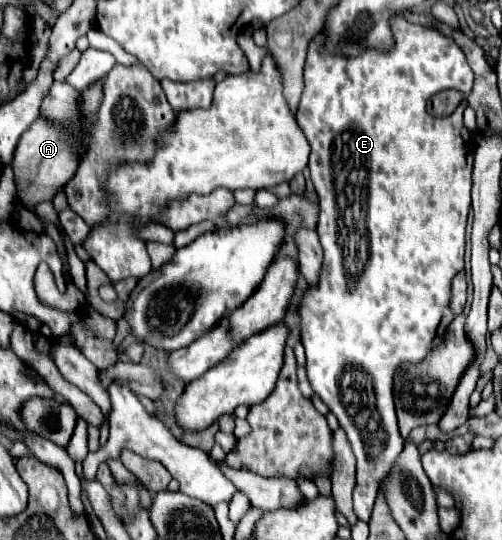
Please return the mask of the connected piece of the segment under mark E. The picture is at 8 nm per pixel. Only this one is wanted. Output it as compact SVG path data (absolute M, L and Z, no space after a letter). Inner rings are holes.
M395 17L391 21L393 35L395 35L395 47L389 53L379 53L379 51L365 51L359 57L335 57L323 49L325 33L319 33L313 43L309 45L307 53L307 63L305 63L305 91L301 95L299 111L297 111L297 123L301 131L305 133L309 145L311 145L311 157L309 157L309 169L311 169L311 179L315 185L315 191L319 195L319 223L317 223L317 233L319 241L323 245L323 265L319 271L319 281L315 285L309 285L301 305L299 305L299 319L301 319L301 343L305 347L307 355L307 377L313 387L313 391L323 399L323 403L337 415L341 427L345 429L353 453L357 457L357 485L353 491L353 509L355 515L363 521L369 521L373 503L377 497L379 481L395 461L395 457L403 451L403 439L399 437L397 429L397 417L395 417L395 405L393 405L393 375L403 363L413 363L419 365L427 357L427 353L433 349L433 339L442 337L443 332L455 318L449 307L449 297L451 297L451 279L455 273L463 271L463 253L465 253L465 223L467 223L467 213L471 207L471 169L474 163L475 141L471 133L463 125L463 109L467 107L467 99L459 103L453 115L435 119L427 113L425 103L431 95L443 91L443 89L457 89L465 97L473 89L473 71L467 65L463 51L455 41L449 37L441 35L435 29L423 27L423 25L413 25L405 21L403 17Z

